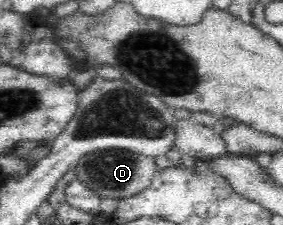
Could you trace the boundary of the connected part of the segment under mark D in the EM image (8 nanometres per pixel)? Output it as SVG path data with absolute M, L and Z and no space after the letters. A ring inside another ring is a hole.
M126 149L96 150L82 156L75 165L77 178L101 198L116 200L132 197L150 187L154 174L159 170L156 158Z

